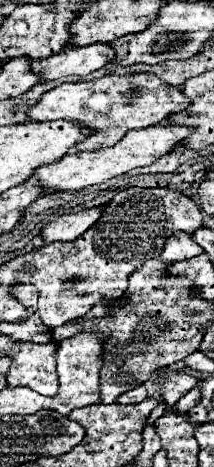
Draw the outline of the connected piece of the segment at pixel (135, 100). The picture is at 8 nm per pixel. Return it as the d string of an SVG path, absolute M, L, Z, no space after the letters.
M134 73L134 75L106 75L94 81L76 81L62 83L52 91L44 93L40 103L30 107L28 117L34 121L44 119L70 119L80 125L86 125L94 133L76 145L78 151L96 151L102 147L112 147L118 143L128 131L144 129L158 125L166 117L184 111L190 107L190 99L178 89L152 73Z

